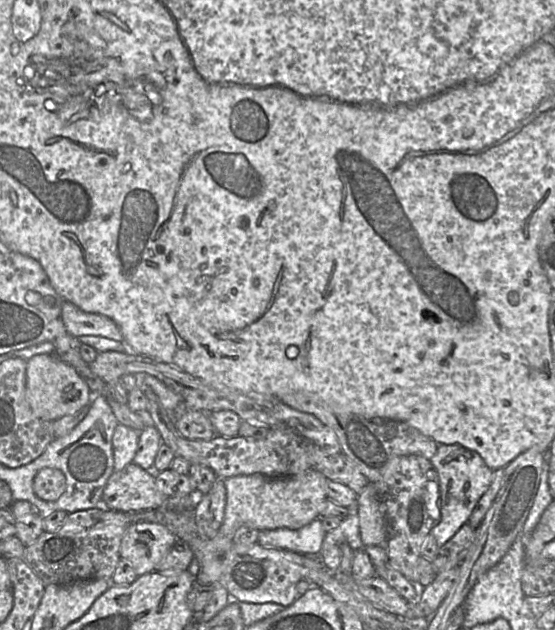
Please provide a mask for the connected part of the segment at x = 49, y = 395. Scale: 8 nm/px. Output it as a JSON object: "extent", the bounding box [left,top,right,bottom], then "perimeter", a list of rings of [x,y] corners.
{"extent":[25,354,93,421],"perimeter":[[[38,354],[27,360],[25,397],[37,417],[54,421],[89,405],[93,394],[72,366],[58,357]]]}

